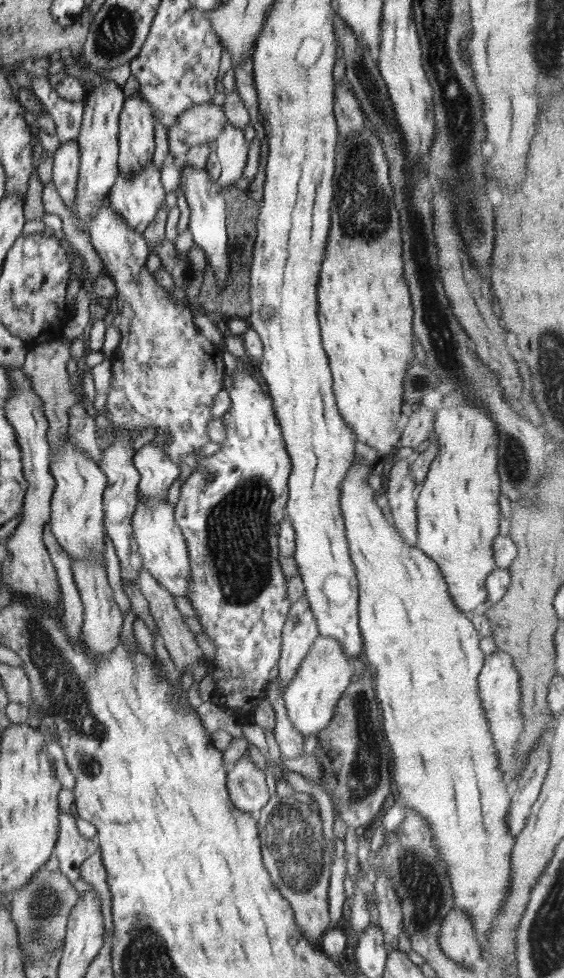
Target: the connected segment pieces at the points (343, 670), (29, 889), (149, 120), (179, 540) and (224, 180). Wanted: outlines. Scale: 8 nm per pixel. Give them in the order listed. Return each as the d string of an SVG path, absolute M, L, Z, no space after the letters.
M318 636L302 659L294 678L283 694L289 719L306 738L324 730L334 716L334 708L353 681L354 666L345 655L341 644L334 638Z
M45 866L34 873L31 881L22 888L12 892L12 903L9 905L12 920L19 932L21 952L33 961L53 953L64 944L65 932L70 911L79 899L74 883L62 874L62 871L47 870Z
M139 91L136 96L125 98L119 119L117 167L120 173L133 177L154 157L153 110Z
M140 500L132 516L134 539L140 548L144 568L173 596L185 596L189 587L190 559L186 539L176 525L175 508L168 500Z
M226 121L215 141L218 145L216 154L222 165L217 183L227 188L243 177L246 161L248 161L249 145L246 143L244 131L236 128L230 121Z

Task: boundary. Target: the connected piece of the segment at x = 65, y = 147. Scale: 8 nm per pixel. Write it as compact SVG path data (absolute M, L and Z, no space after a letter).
M77 139L59 146L54 155L52 182L54 182L67 210L71 212L74 224L85 233L88 224L76 214L77 182L79 177L80 152Z

